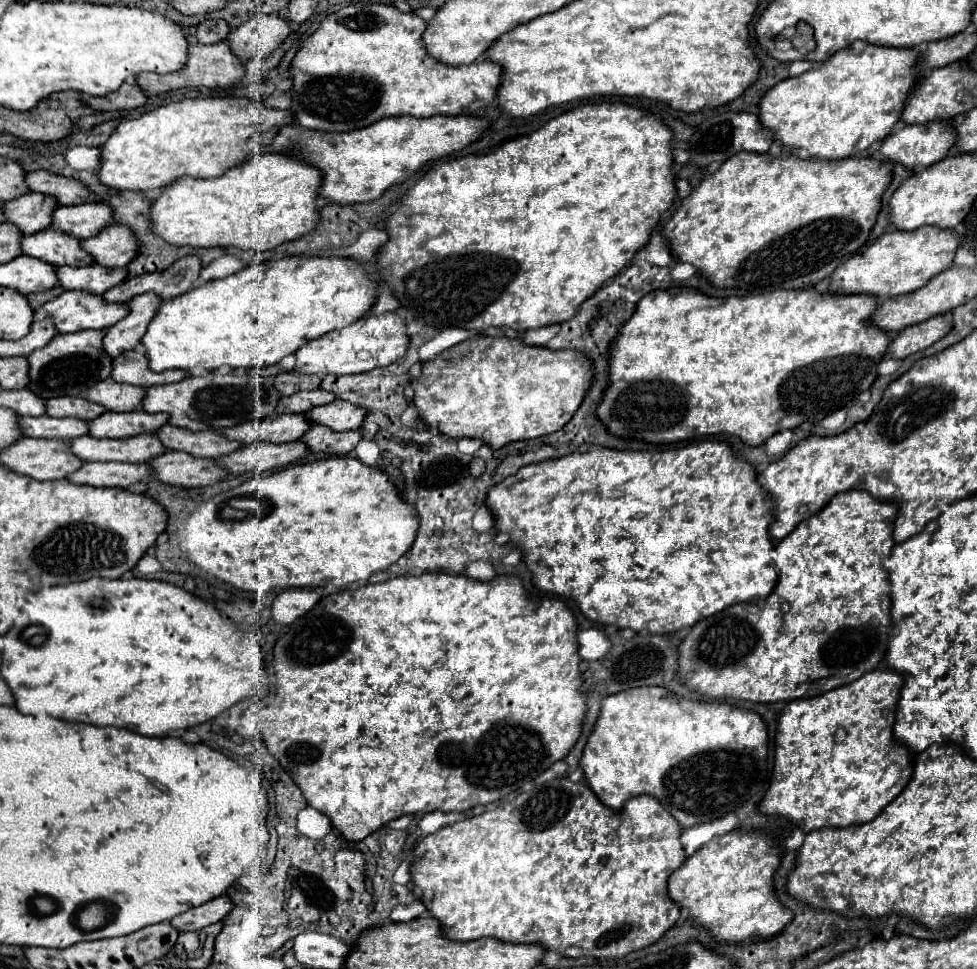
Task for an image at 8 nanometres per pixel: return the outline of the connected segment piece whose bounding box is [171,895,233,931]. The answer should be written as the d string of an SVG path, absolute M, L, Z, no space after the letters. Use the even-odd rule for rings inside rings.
M221 895L221 897L215 897L215 899L199 905L199 907L193 907L193 909L177 915L171 921L171 925L177 931L197 931L207 925L223 921L231 909L233 909L233 901L227 895Z

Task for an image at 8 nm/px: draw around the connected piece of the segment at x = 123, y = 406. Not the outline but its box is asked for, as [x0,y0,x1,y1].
[85,379,145,411]

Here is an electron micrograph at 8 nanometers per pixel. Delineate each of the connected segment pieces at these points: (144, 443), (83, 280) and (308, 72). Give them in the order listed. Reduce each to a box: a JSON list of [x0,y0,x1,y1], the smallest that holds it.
[[71,433,163,463],[57,265,127,295],[291,5,503,133]]

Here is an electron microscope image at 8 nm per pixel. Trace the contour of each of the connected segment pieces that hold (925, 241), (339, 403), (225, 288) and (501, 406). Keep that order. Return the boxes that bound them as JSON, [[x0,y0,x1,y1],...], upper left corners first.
[[827,225,961,297],[305,399,365,431],[143,257,379,371],[413,337,591,449]]

